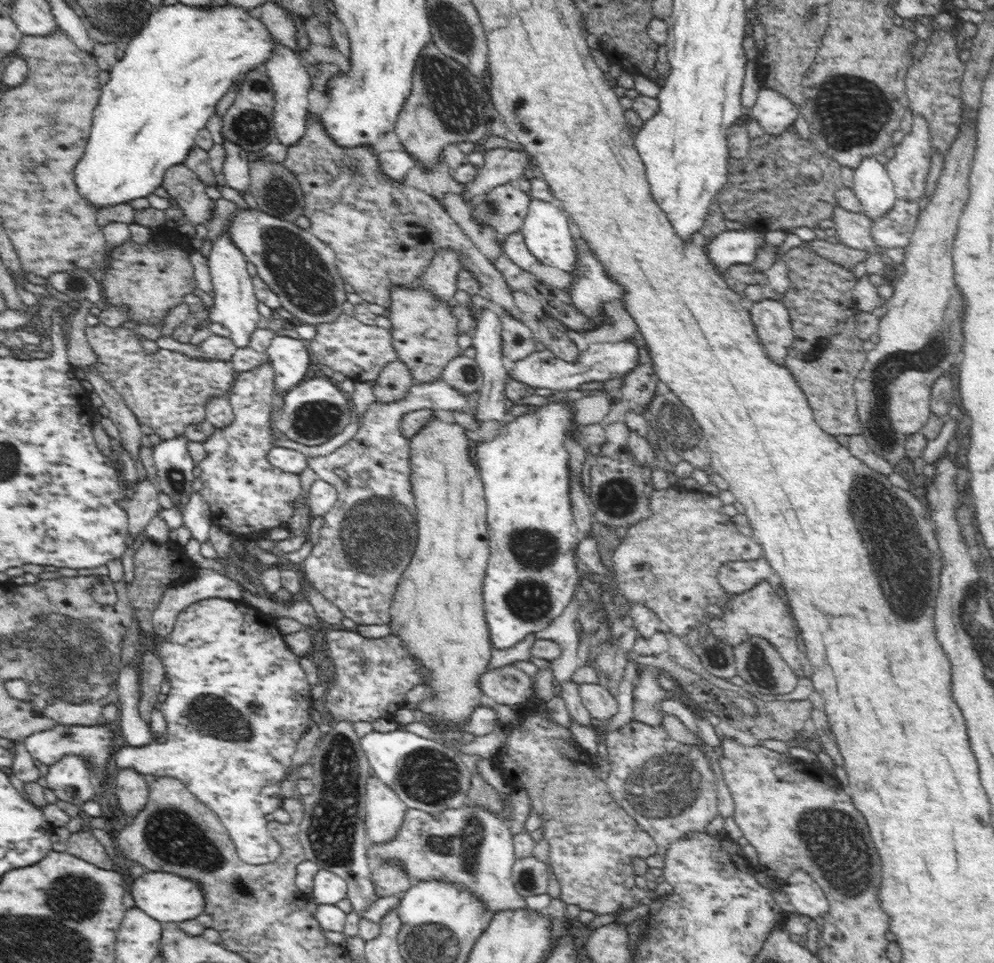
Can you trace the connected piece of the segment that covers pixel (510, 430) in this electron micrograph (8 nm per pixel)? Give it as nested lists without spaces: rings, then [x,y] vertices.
[[[570,401],[548,402],[534,412],[528,412],[516,418],[509,418],[498,434],[488,442],[481,442],[476,448],[476,469],[482,480],[485,499],[487,504],[487,529],[490,560],[488,560],[488,570],[485,572],[483,581],[483,602],[485,610],[485,619],[490,631],[490,641],[492,648],[505,649],[513,644],[519,643],[527,634],[536,633],[544,630],[555,618],[560,616],[561,612],[568,606],[570,600],[575,596],[576,586],[579,583],[579,573],[577,568],[575,550],[576,546],[583,540],[583,533],[580,532],[573,518],[572,503],[570,500],[571,490],[571,469],[570,454],[566,450],[566,442],[574,442],[574,430],[581,427],[575,422],[574,412],[570,408]]]

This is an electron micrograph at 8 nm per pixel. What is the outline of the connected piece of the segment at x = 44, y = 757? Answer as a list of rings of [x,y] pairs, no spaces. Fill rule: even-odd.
[[[56,724],[52,729],[48,731],[34,733],[28,738],[24,739],[26,750],[30,753],[32,758],[40,760],[42,764],[50,766],[58,762],[63,756],[66,755],[78,755],[86,759],[90,771],[92,771],[92,777],[96,778],[99,784],[103,784],[104,780],[108,780],[106,777],[107,763],[110,759],[110,749],[114,740],[112,738],[112,731],[108,730],[106,724],[94,724],[93,726],[63,726],[62,724]]]

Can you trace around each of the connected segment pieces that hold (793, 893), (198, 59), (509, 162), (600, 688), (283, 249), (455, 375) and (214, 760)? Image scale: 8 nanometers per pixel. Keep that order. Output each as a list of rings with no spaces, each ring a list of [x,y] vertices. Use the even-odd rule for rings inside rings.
[[[796,869],[781,886],[794,910],[808,921],[821,918],[829,910],[829,901],[822,887],[802,869]]]
[[[180,3],[173,6],[163,6],[157,8],[146,22],[144,29],[130,40],[130,43],[123,45],[124,56],[109,70],[109,81],[101,86],[100,101],[97,102],[96,110],[93,113],[91,128],[88,137],[88,144],[85,146],[84,156],[73,168],[73,180],[77,187],[78,194],[87,200],[96,210],[100,208],[110,208],[118,204],[130,204],[136,198],[146,198],[154,192],[154,188],[160,187],[162,178],[166,171],[175,164],[182,164],[192,147],[196,145],[196,136],[199,130],[204,129],[208,119],[215,114],[218,101],[228,92],[236,79],[240,79],[246,71],[256,69],[259,64],[264,64],[269,56],[274,52],[274,38],[265,28],[259,18],[252,18],[250,11],[244,11],[240,7],[226,4],[226,6],[214,6],[212,9],[202,9],[198,7],[188,7]]]
[[[495,148],[484,150],[484,165],[477,169],[476,178],[465,184],[463,197],[472,200],[478,194],[486,194],[489,190],[509,183],[510,180],[524,178],[524,170],[531,162],[528,152],[520,149]]]
[[[597,683],[578,684],[579,695],[591,718],[607,722],[618,712],[618,703],[607,687]]]
[[[259,209],[237,210],[229,221],[226,231],[230,233],[232,243],[245,255],[248,262],[256,266],[257,275],[279,296],[280,306],[294,314],[293,320],[317,325],[334,322],[343,313],[342,304],[347,301],[345,281],[339,277],[335,267],[335,253],[318,237],[295,223],[280,220]]]
[[[460,354],[444,367],[441,380],[459,390],[460,394],[473,394],[482,386],[483,376],[474,358]]]
[[[217,597],[192,602],[181,610],[172,632],[157,644],[155,651],[171,684],[160,708],[164,720],[167,720],[166,741],[146,744],[140,748],[126,745],[113,755],[114,766],[118,769],[131,768],[138,774],[178,779],[201,803],[219,816],[235,844],[238,858],[250,865],[271,863],[281,856],[281,848],[270,835],[266,827],[268,821],[264,816],[282,807],[284,797],[280,783],[286,775],[292,773],[292,755],[310,723],[311,684],[300,665],[300,657],[286,645],[284,634],[271,616],[242,600],[230,601]],[[200,696],[224,698],[226,704],[240,710],[242,716],[250,722],[250,739],[230,742],[201,734],[196,724],[186,716],[192,702]]]

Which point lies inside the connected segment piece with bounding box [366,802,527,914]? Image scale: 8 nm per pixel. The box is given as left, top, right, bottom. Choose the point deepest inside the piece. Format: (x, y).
(470, 845)

